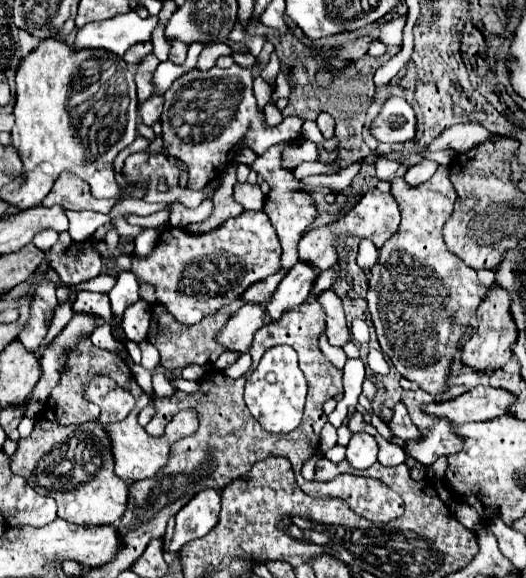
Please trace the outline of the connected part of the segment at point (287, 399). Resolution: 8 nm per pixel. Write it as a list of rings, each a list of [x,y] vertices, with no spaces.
[[[275,346],[267,350],[245,385],[245,403],[251,415],[269,433],[291,433],[293,429],[297,429],[303,417],[305,395],[307,381],[297,365],[296,351],[289,346]]]

